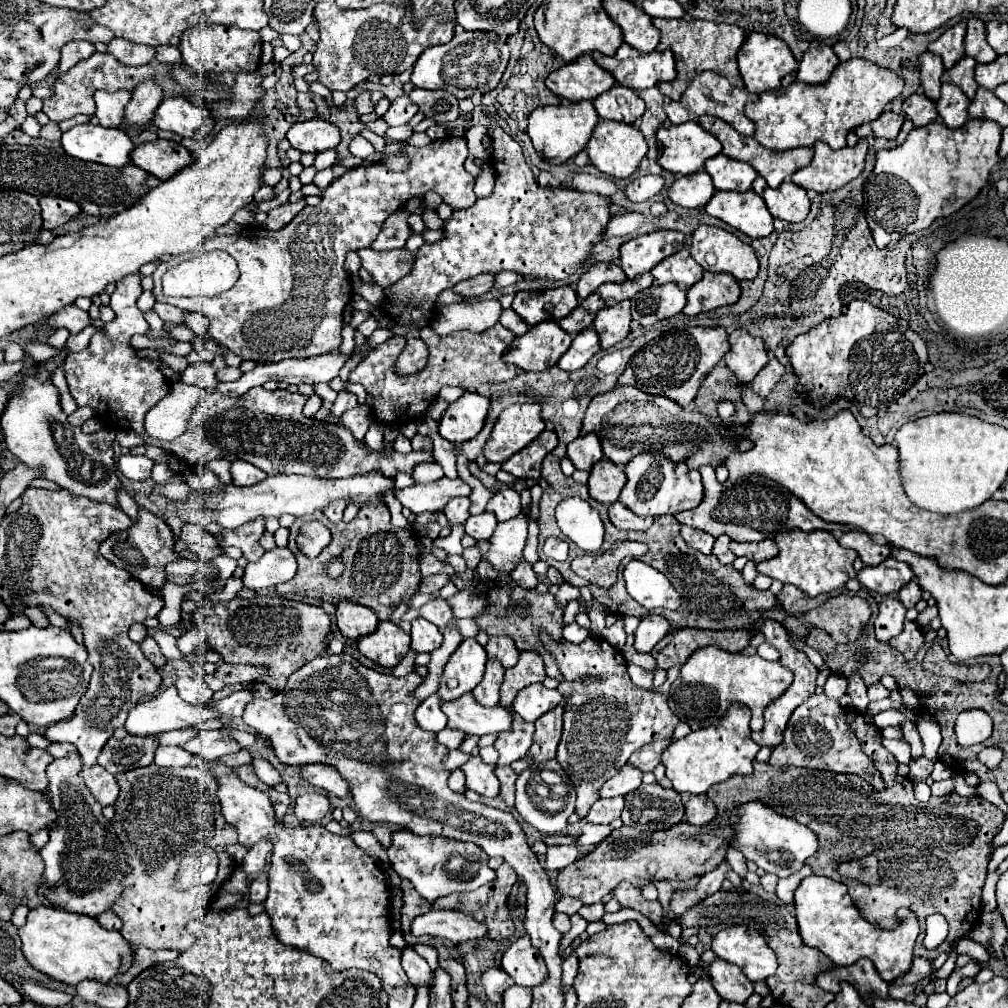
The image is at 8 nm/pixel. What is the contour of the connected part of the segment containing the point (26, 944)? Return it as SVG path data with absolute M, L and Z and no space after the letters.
M38 906L30 910L28 922L18 928L18 936L22 940L22 954L32 968L70 986L76 986L88 978L106 984L114 976L126 972L134 958L132 946L122 938L120 932L102 928L90 916L64 912L52 906Z

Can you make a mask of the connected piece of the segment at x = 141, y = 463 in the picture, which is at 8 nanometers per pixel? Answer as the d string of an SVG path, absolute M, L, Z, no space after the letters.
M126 454L126 456L118 458L118 470L130 480L146 480L146 478L150 478L152 466L154 466L154 462L150 458L146 458L146 456Z

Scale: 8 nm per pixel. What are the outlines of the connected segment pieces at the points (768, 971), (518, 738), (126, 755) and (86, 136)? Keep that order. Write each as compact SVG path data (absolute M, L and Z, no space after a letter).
M728 926L712 940L712 950L718 958L740 966L748 980L766 980L778 970L778 958L766 944L764 936L748 926Z
M510 708L514 722L512 722L512 730L510 732L502 732L498 734L494 748L500 752L498 758L498 766L506 766L512 764L514 760L520 760L526 756L530 744L532 744L532 734L534 734L534 724L522 720L512 708Z
M126 736L124 740L110 738L98 756L98 764L112 774L150 766L154 762L156 748L158 744L154 736Z
M100 124L74 126L62 134L62 146L66 154L86 162L98 162L104 166L122 168L130 164L130 152L134 150L132 138L124 130L104 128Z

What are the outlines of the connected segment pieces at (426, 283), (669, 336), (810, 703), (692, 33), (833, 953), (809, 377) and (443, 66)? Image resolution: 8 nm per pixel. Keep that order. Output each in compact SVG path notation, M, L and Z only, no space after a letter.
M500 126L490 130L492 136L492 166L496 170L496 186L488 198L478 198L468 210L454 210L450 220L444 222L444 238L434 244L424 244L414 260L414 268L392 288L386 288L386 300L382 310L388 312L398 324L416 322L428 324L434 316L436 296L452 288L454 284L474 278L478 274L500 274L504 270L516 272L524 278L546 278L546 280L566 280L582 264L592 260L596 244L602 242L602 234L610 222L610 198L592 192L578 192L574 188L540 186L522 154L520 144L508 136Z
M722 326L672 330L654 338L650 344L638 350L628 362L622 376L618 378L618 384L636 386L650 394L662 394L676 400L682 406L688 406L696 398L702 380L708 376L708 372L720 362L720 358L728 350L730 350L728 334Z
M824 694L810 696L792 712L792 718L784 732L784 740L782 744L772 748L772 756L768 764L776 768L798 766L812 770L858 774L864 776L876 790L884 790L884 780L880 772L874 768L872 760L860 750L858 738L848 730L844 712L840 712L840 704L836 700L828 700Z
M654 18L654 26L660 30L660 44L658 46L668 46L674 52L676 58L676 78L670 82L658 84L660 92L668 96L670 100L680 100L682 92L688 88L688 84L704 70L714 70L728 78L734 86L744 88L738 64L736 64L736 52L742 46L746 32L738 26L730 24L716 24L716 22L706 22L706 20L666 20L666 18Z
M808 876L802 880L794 896L794 906L796 906L796 920L802 940L806 940L806 944L810 944L812 948L822 950L834 964L846 966L866 956L874 962L878 974L886 982L894 982L896 978L910 972L914 960L912 950L918 936L916 920L906 920L898 924L898 928L894 930L878 928L862 918L860 910L854 906L852 898L848 896L844 884L822 876Z
M852 300L848 312L796 336L786 348L786 356L798 374L796 388L808 392L816 408L830 404L830 398L846 396L866 418L886 412L890 404L916 384L930 362L924 340L906 320L894 318L866 300Z
M460 32L444 46L428 48L414 64L412 84L426 90L444 88L456 98L472 98L474 94L484 94L494 90L508 64L510 48L502 36L494 32Z

